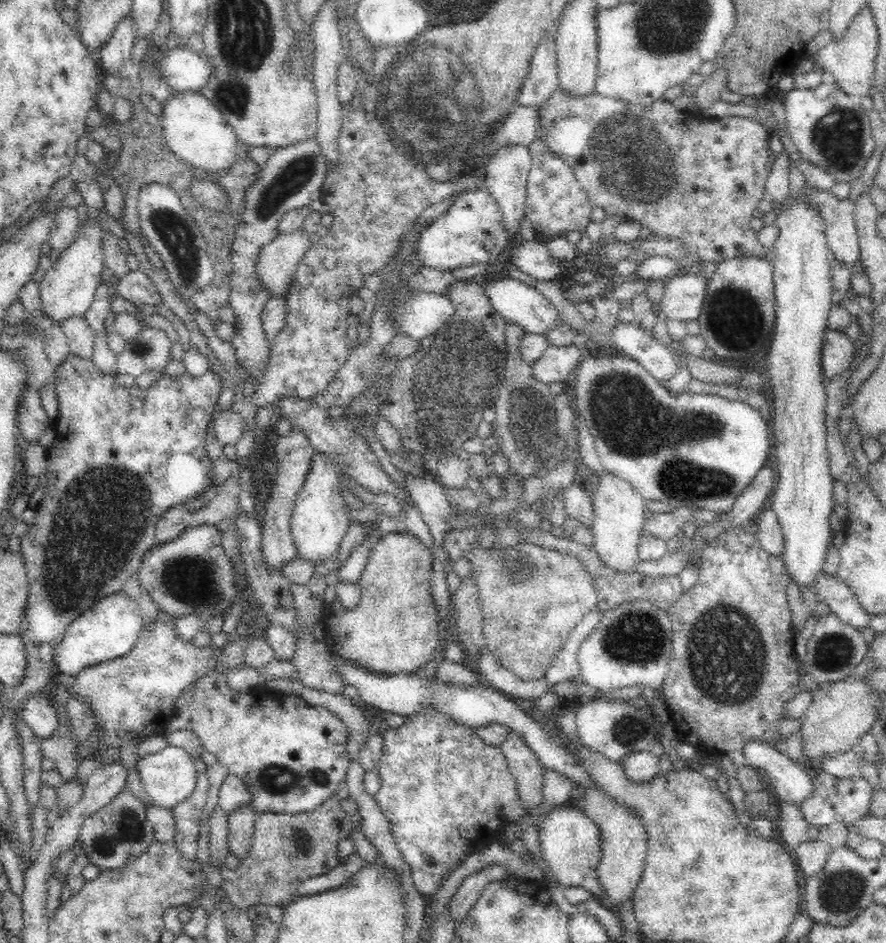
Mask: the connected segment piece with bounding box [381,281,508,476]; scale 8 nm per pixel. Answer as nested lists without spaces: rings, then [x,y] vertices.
[[[456,282],[446,291],[447,297],[454,303],[454,319],[440,330],[438,335],[421,342],[421,352],[412,358],[402,359],[400,363],[386,363],[394,366],[394,373],[387,376],[393,382],[391,394],[381,407],[382,416],[397,428],[401,435],[401,444],[412,454],[419,454],[424,460],[424,470],[434,476],[436,464],[440,458],[458,452],[464,441],[477,436],[476,428],[484,410],[494,406],[505,376],[507,364],[507,321],[494,305],[490,303],[484,286],[480,282]]]

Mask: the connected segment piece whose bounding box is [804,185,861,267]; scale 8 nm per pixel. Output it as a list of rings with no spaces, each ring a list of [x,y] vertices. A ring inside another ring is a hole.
[[[804,186],[806,196],[822,213],[826,221],[826,240],[830,252],[840,264],[852,267],[859,260],[859,236],[853,219],[854,205],[840,201],[830,191],[817,191]]]

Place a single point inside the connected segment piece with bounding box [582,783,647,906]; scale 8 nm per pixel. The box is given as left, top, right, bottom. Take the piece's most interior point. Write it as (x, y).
(624, 841)

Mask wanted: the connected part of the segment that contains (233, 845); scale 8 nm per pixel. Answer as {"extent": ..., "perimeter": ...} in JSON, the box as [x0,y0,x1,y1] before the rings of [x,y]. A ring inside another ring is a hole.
{"extent":[228,808,256,863],"perimeter":[[[254,808],[237,811],[233,816],[228,817],[228,849],[239,863],[245,862],[252,851],[256,812]]]}

